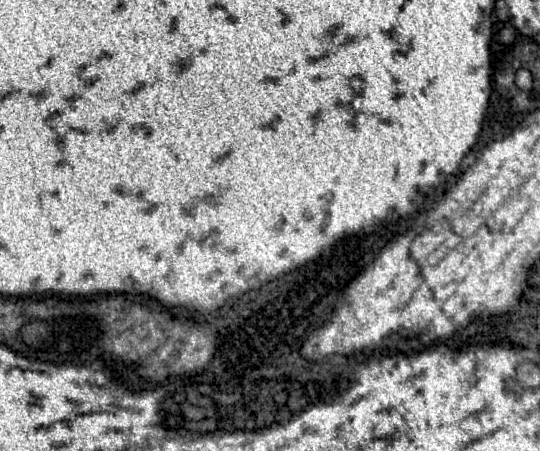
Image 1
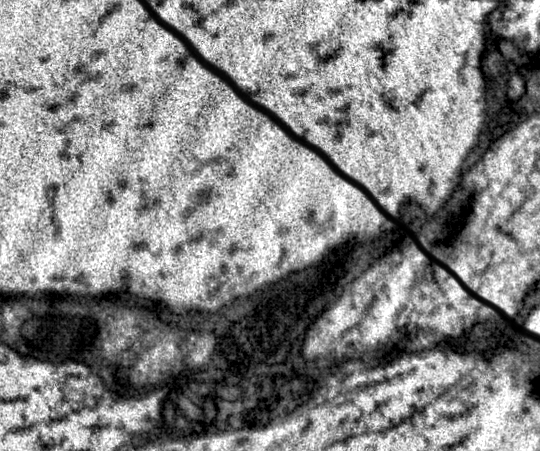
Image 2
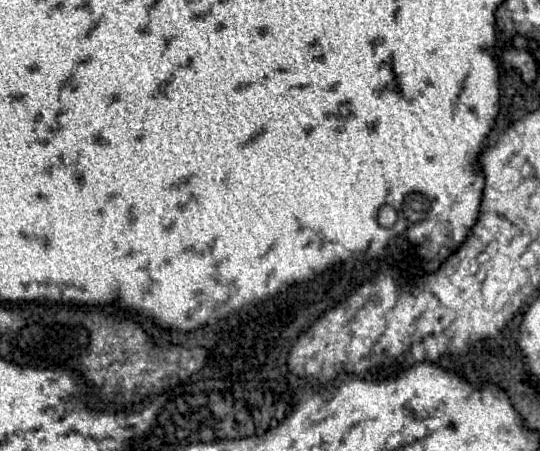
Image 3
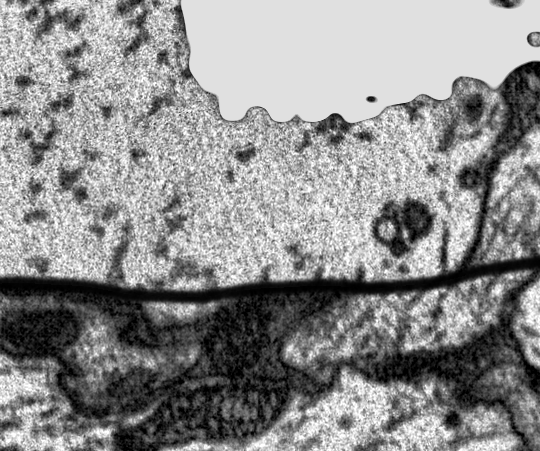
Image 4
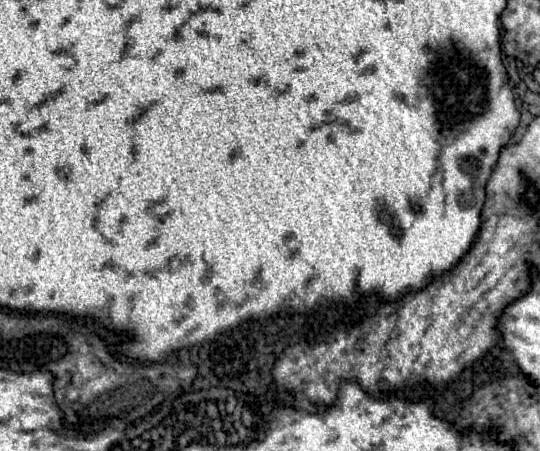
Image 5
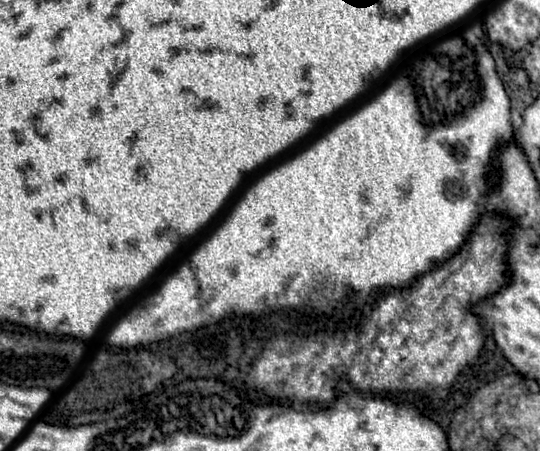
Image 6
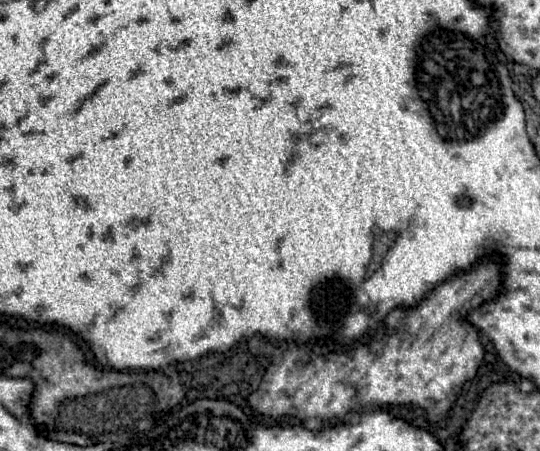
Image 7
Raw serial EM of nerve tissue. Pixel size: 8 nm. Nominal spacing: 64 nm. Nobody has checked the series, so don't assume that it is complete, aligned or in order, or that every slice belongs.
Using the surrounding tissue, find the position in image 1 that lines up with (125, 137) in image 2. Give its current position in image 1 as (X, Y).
(117, 147)

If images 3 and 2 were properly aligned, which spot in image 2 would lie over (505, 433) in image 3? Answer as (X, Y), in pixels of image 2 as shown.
(514, 421)

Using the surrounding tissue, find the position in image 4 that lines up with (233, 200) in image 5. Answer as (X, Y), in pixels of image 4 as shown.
(233, 212)

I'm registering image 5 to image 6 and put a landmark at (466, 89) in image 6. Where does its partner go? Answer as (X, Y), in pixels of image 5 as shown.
(481, 105)

